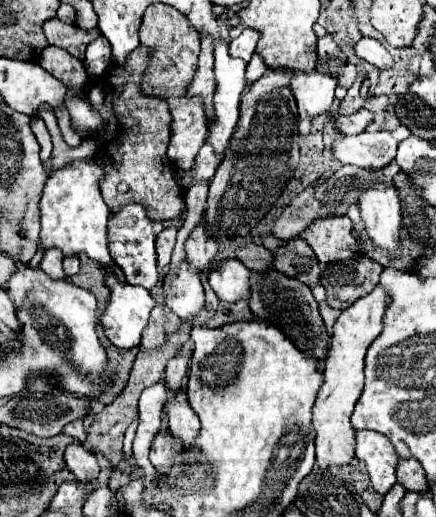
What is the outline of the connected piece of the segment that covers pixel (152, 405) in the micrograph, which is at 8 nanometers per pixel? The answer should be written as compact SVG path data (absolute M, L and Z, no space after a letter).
M163 378L159 380L159 384L147 388L139 398L139 426L133 440L133 458L137 466L145 470L147 484L155 482L157 478L157 472L149 462L149 448L155 434L159 432L159 422L165 402L167 402L167 386L163 386Z

